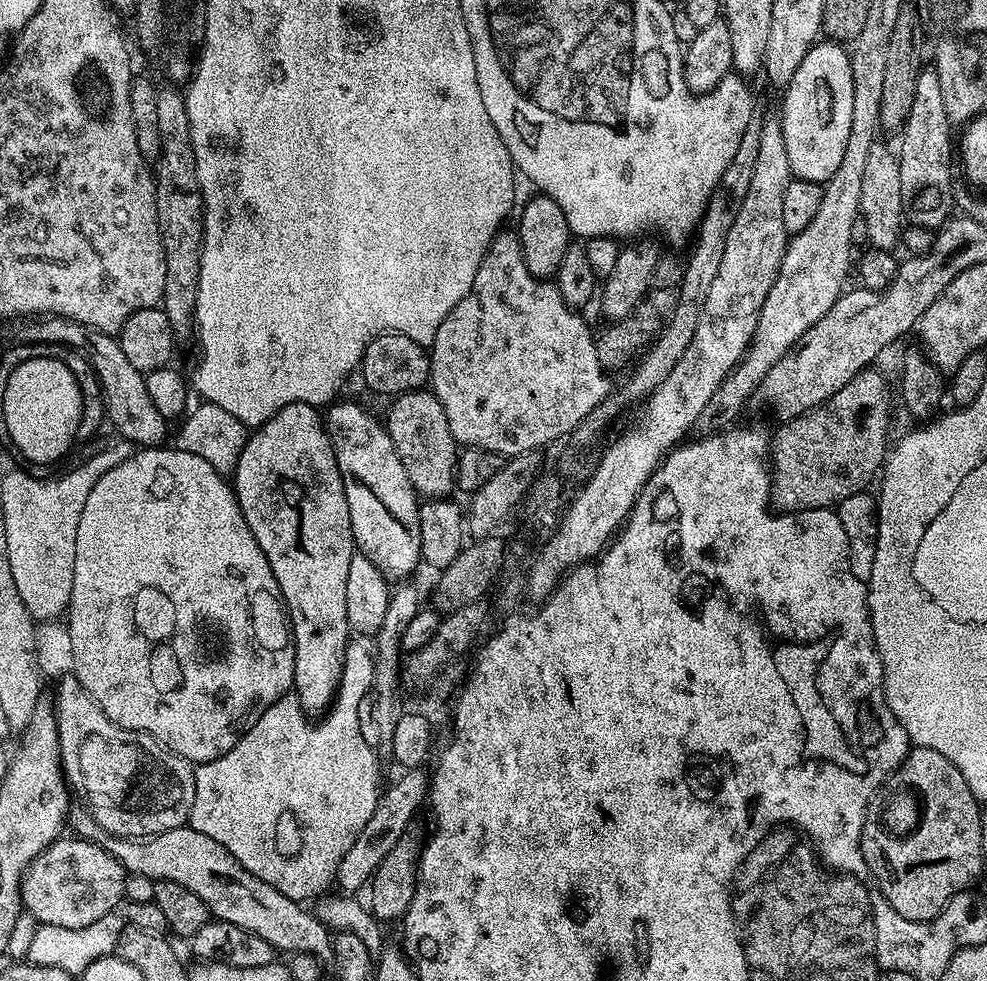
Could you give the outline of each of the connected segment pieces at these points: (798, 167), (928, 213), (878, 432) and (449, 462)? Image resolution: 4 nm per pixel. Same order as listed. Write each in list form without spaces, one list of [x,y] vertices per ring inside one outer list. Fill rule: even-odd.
[[[840,42],[813,44],[798,70],[794,70],[794,78],[790,78],[788,87],[783,89],[784,105],[778,109],[782,142],[786,142],[786,158],[790,158],[790,170],[795,179],[823,185],[830,174],[838,170],[850,133],[853,95],[849,49]]]
[[[922,70],[914,89],[914,106],[910,106],[910,114],[899,133],[898,174],[902,178],[904,215],[912,224],[936,230],[953,215],[952,134],[954,128],[946,118],[939,76],[935,70]]]
[[[872,366],[865,368],[829,400],[808,412],[791,417],[784,422],[788,424],[774,432],[770,440],[770,504],[773,509],[785,513],[799,512],[805,508],[832,508],[850,494],[867,489],[868,483],[877,479],[890,451],[888,407],[892,404],[892,396],[888,393],[883,374],[874,369]]]
[[[431,390],[401,392],[391,401],[386,427],[394,442],[402,466],[410,478],[412,488],[424,498],[444,498],[454,488],[454,473],[458,445],[450,434],[450,422],[446,422],[446,410]]]

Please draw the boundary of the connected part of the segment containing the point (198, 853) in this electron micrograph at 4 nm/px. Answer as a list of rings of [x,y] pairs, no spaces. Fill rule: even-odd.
[[[79,807],[69,811],[67,827],[73,828],[76,831],[73,833],[81,840],[102,841],[102,846],[124,867],[125,873],[146,874],[146,878],[151,880],[178,882],[178,886],[194,890],[194,894],[202,898],[216,920],[225,920],[242,930],[258,934],[258,938],[266,938],[266,942],[270,942],[281,953],[305,952],[317,958],[331,957],[332,936],[328,925],[321,923],[309,909],[307,912],[304,909],[307,907],[286,898],[286,894],[282,894],[270,882],[262,882],[262,878],[250,874],[250,870],[243,868],[234,854],[230,854],[226,846],[214,842],[214,838],[206,838],[206,834],[190,826],[140,839],[109,836],[87,807]]]

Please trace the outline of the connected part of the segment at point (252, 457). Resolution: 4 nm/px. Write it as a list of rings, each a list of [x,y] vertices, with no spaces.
[[[302,402],[279,408],[265,424],[249,435],[242,454],[236,460],[236,471],[230,477],[242,518],[246,518],[250,534],[254,534],[262,554],[266,554],[280,594],[284,597],[294,645],[294,695],[309,714],[323,713],[331,705],[342,678],[346,646],[350,643],[346,618],[346,573],[350,570],[350,558],[354,554],[346,490],[336,469],[332,439],[324,430],[321,413],[316,412],[319,411],[313,405]]]

